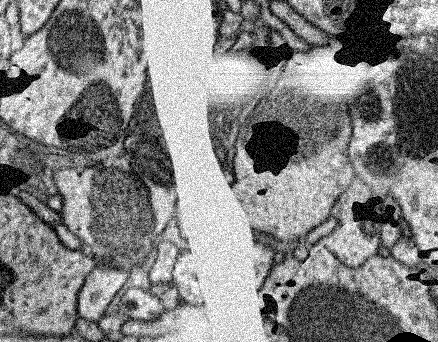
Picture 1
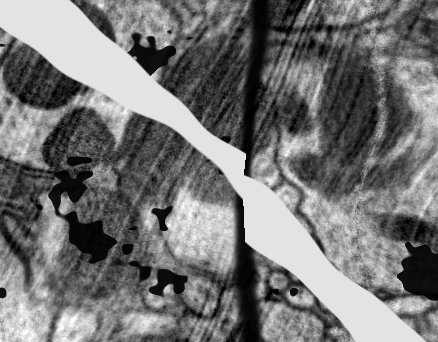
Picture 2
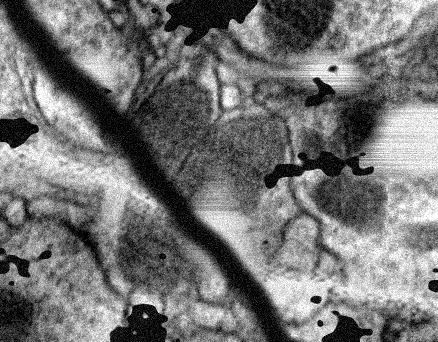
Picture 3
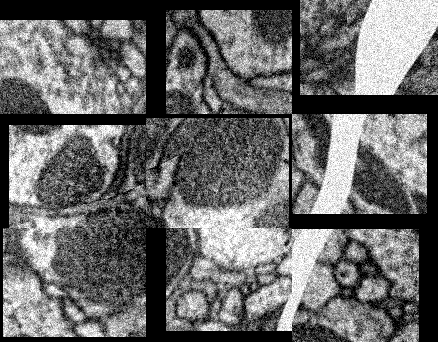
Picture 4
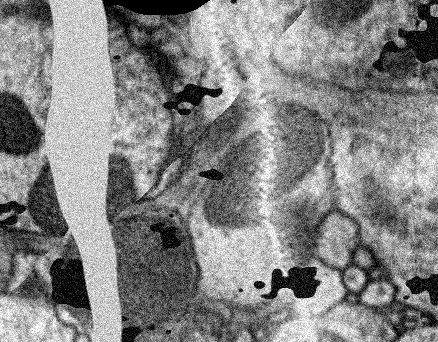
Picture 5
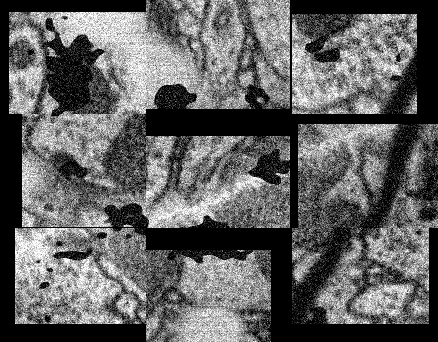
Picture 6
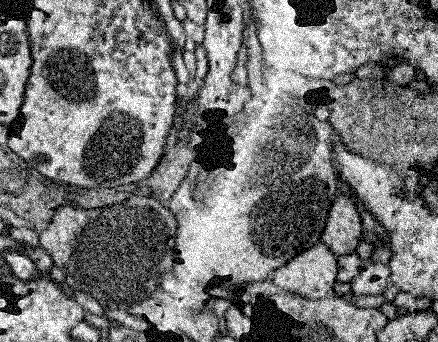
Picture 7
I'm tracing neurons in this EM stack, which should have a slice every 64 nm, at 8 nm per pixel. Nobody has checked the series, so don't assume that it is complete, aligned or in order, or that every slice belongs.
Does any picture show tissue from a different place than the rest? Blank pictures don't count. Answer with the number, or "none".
none

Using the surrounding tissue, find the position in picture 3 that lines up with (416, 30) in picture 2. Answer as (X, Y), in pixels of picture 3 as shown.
(431, 54)

